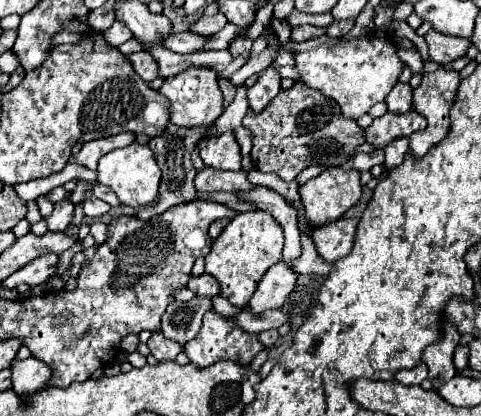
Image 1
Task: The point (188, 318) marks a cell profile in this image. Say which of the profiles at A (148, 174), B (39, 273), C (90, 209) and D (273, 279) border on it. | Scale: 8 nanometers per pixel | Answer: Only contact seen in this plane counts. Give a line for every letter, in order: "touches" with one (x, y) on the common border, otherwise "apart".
A: apart
B: apart
C: apart
D: apart

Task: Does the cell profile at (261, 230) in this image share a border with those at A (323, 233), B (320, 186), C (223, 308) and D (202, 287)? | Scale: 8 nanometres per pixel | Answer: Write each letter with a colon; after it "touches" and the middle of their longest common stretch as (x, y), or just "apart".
A: apart
B: apart
C: touches (228, 301)
D: touches (215, 279)

